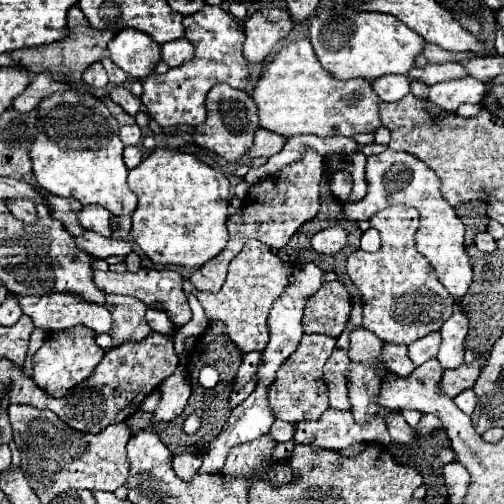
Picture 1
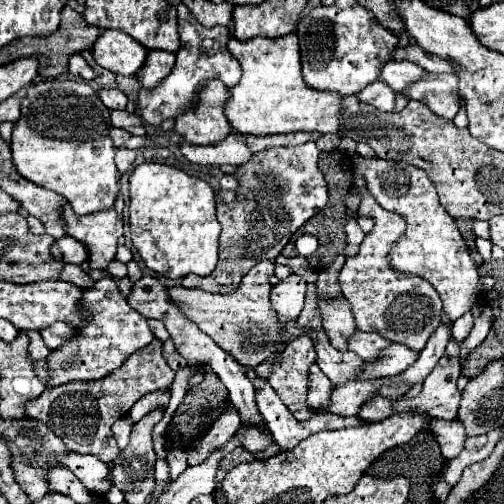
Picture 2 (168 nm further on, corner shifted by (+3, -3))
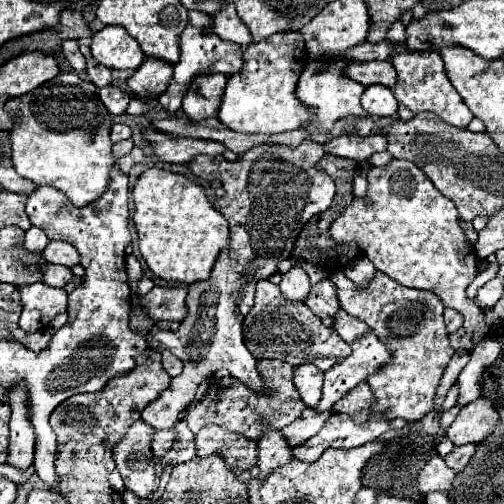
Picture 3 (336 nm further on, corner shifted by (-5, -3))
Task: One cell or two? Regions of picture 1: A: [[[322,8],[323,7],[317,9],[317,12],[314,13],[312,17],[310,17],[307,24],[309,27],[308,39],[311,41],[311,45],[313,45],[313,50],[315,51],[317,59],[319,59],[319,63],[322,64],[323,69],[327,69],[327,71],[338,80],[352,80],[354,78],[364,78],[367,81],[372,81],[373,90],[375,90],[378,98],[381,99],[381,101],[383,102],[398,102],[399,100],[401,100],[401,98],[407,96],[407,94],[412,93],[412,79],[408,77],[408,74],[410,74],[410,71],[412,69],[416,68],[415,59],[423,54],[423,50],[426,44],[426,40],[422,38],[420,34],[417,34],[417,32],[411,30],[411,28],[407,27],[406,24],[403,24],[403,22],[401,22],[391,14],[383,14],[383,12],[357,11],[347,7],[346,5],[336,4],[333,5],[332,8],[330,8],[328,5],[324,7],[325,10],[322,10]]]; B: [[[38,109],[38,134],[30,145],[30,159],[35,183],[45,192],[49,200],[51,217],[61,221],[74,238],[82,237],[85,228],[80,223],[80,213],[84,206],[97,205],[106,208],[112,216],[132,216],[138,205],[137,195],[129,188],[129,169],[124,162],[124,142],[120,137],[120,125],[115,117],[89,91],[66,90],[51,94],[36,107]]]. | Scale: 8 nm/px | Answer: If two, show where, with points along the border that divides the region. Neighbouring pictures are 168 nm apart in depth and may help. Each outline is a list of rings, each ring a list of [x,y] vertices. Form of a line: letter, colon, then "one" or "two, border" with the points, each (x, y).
A: two, border (407, 75), (404, 73), (386, 73), (372, 81)
B: two, border (45, 192), (47, 191), (62, 197), (72, 197), (83, 206)

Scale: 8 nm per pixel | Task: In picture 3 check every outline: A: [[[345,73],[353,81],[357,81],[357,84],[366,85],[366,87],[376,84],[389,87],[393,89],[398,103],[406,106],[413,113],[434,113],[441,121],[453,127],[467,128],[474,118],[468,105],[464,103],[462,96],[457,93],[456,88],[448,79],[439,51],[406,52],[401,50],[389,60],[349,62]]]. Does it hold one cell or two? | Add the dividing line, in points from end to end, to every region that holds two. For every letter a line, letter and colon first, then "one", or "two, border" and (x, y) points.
A: two, border (389, 60), (396, 71), (396, 82), (393, 90)

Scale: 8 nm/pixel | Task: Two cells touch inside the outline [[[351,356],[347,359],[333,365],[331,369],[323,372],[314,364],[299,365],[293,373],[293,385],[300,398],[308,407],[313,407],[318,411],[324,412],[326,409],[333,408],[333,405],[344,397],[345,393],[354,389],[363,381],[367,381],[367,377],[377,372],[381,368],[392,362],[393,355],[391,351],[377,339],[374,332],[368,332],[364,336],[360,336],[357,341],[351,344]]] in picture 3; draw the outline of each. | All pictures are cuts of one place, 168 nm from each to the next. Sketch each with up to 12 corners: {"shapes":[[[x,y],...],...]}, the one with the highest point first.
{"shapes":[[[372,331],[324,372],[318,411],[393,360]],[[299,365],[293,385],[308,407],[321,401],[324,372]]]}

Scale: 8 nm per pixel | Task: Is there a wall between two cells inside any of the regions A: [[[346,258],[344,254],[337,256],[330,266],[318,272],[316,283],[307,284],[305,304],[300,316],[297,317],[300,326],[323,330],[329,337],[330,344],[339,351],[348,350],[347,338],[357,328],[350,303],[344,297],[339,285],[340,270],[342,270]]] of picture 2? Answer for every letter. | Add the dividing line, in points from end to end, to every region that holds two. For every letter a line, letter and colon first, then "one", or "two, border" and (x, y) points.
A: two, border (313, 283), (316, 292), (316, 308), (322, 329)

